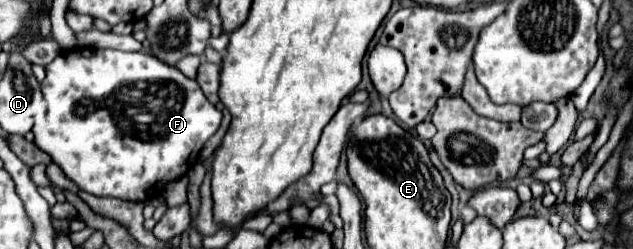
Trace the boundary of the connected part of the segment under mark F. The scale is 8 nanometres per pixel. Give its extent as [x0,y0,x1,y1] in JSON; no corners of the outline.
[33,49,221,203]

